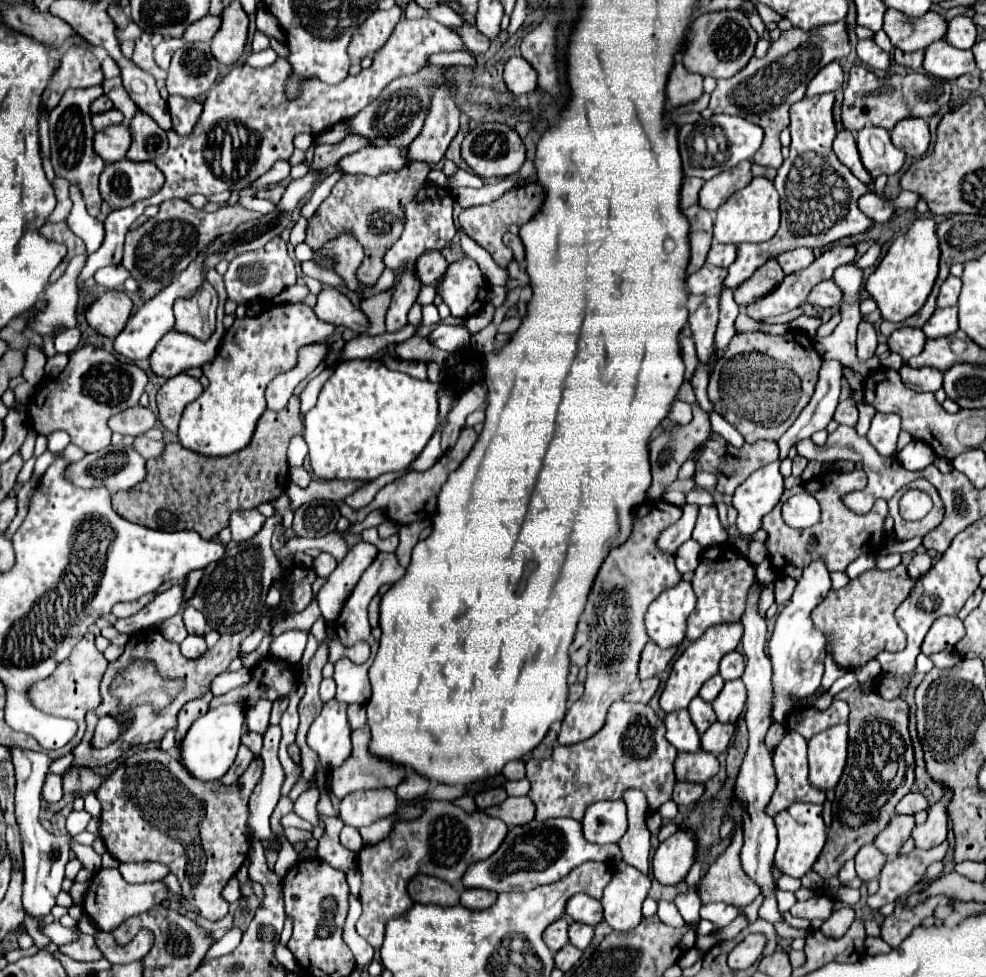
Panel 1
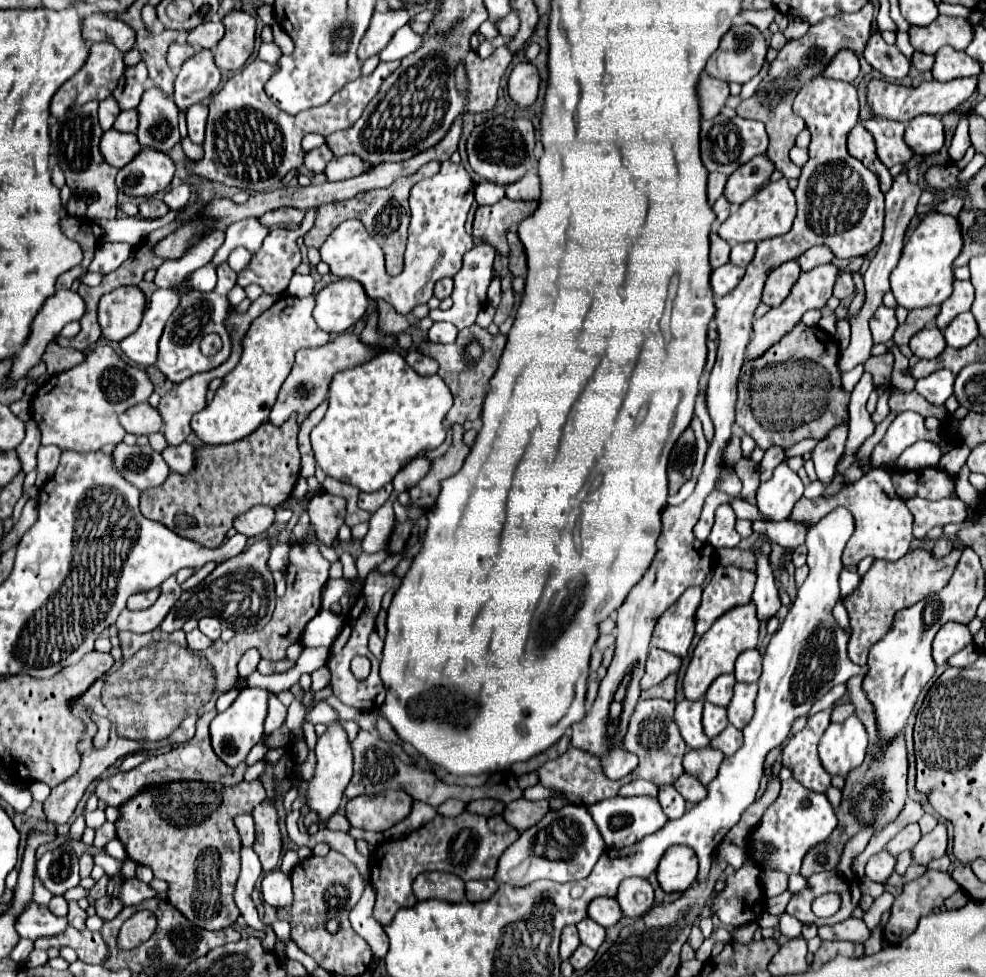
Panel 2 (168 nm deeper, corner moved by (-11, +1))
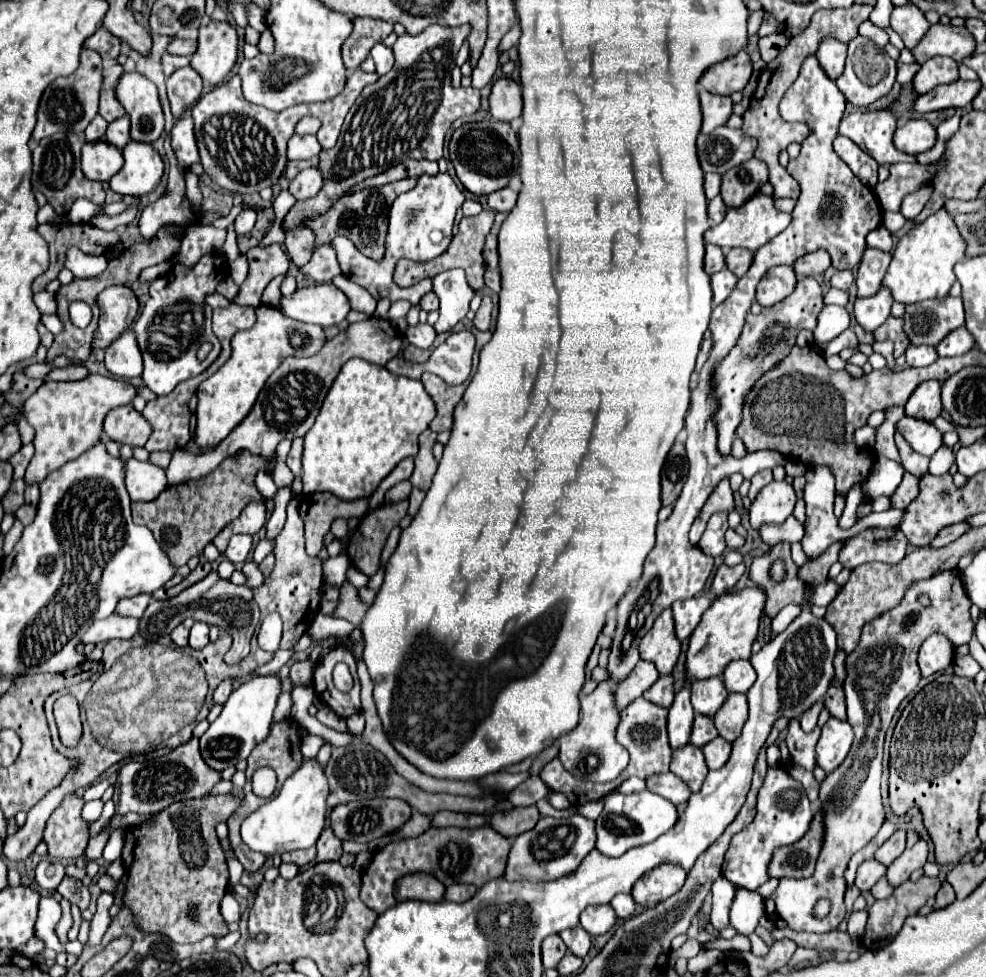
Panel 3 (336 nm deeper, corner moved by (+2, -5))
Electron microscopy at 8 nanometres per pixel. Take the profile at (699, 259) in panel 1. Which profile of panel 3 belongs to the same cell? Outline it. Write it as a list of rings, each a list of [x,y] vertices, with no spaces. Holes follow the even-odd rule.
[[[706,245],[706,257],[704,257],[704,269],[708,275],[718,273],[726,267],[726,257],[724,251],[718,245]]]

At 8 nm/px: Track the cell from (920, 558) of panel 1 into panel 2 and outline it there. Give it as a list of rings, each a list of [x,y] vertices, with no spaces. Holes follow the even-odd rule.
[[[939,537],[937,541],[935,541],[935,545],[933,545],[933,557],[935,559],[941,559],[941,557],[945,557],[945,555],[949,555],[949,551],[953,549],[953,543],[951,541],[947,541],[945,537]]]

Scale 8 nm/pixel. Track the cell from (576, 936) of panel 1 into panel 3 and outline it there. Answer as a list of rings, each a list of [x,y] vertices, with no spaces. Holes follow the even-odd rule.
[[[574,927],[574,929],[566,929],[560,933],[562,941],[566,943],[570,953],[576,953],[576,957],[584,957],[592,945],[590,935],[582,929],[582,927]]]

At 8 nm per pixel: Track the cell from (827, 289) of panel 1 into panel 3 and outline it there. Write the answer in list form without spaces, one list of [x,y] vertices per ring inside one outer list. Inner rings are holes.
[[[851,270],[838,271],[835,275],[832,276],[830,284],[832,287],[838,287],[838,289],[844,289],[848,291],[850,285],[854,283],[855,278]]]

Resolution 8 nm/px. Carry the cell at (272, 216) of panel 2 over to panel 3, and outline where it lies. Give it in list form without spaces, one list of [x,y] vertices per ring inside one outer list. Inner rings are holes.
[[[294,229],[286,233],[288,237],[288,255],[294,259],[292,263],[296,267],[302,267],[308,263],[314,247],[316,247],[316,237],[310,229]]]

